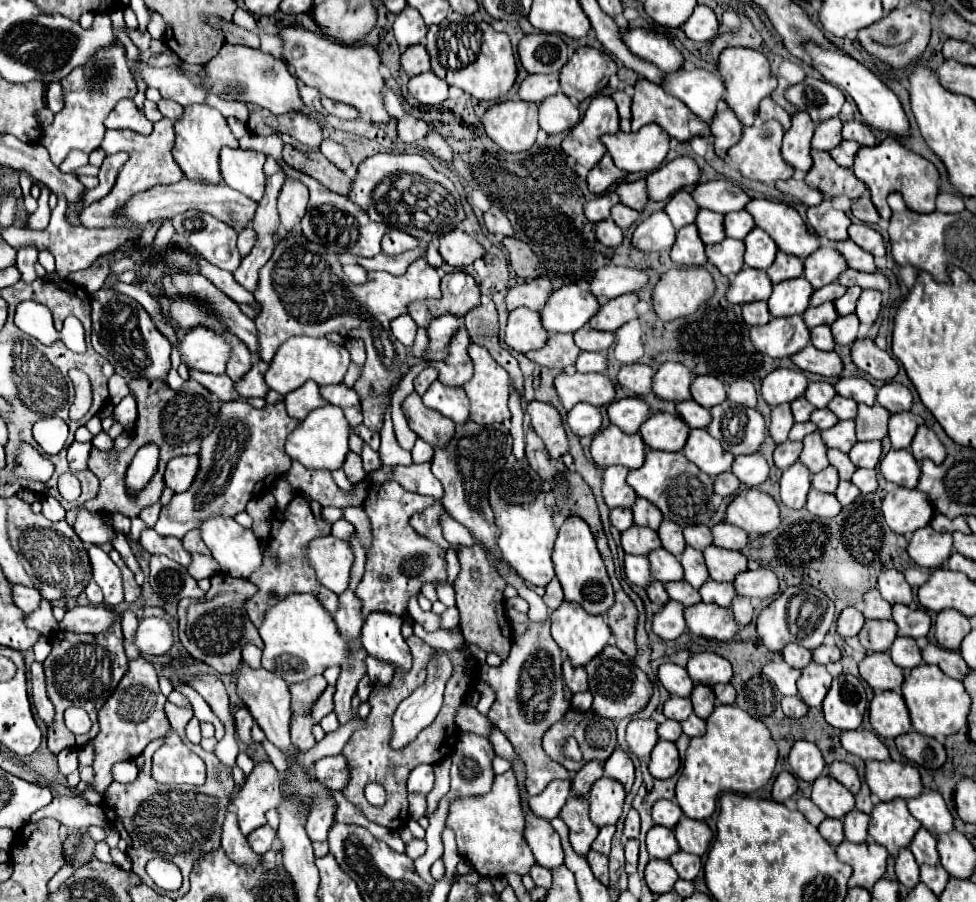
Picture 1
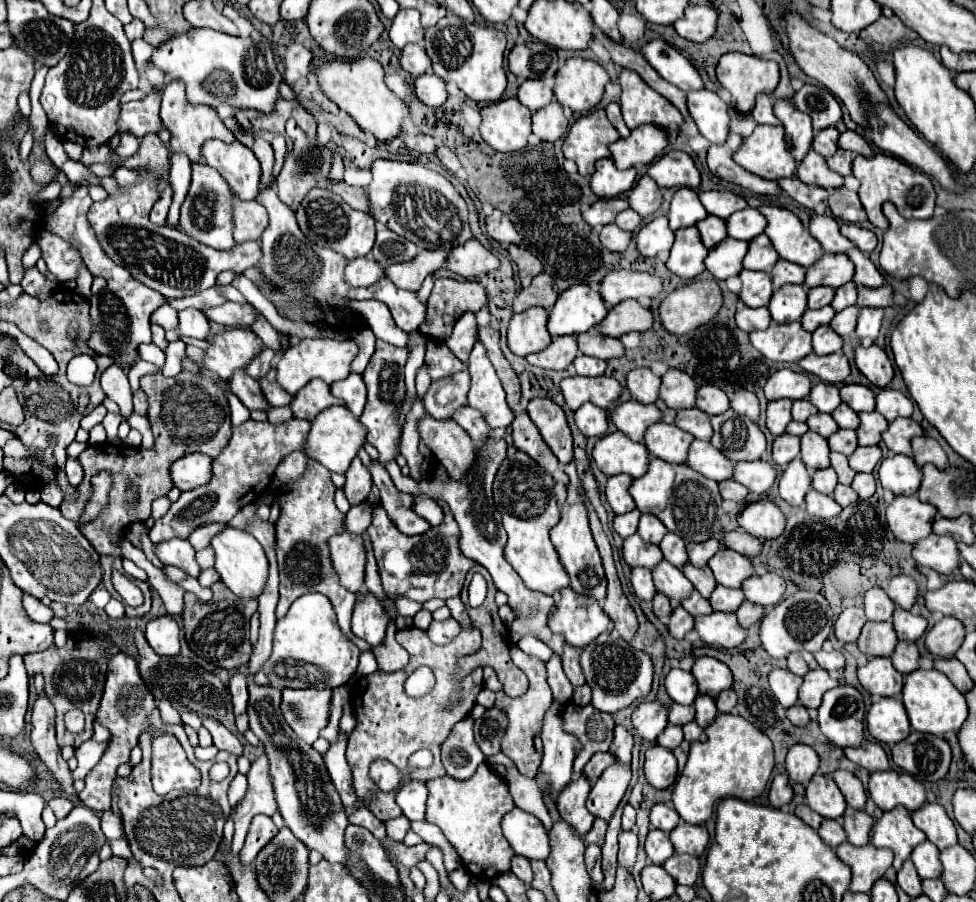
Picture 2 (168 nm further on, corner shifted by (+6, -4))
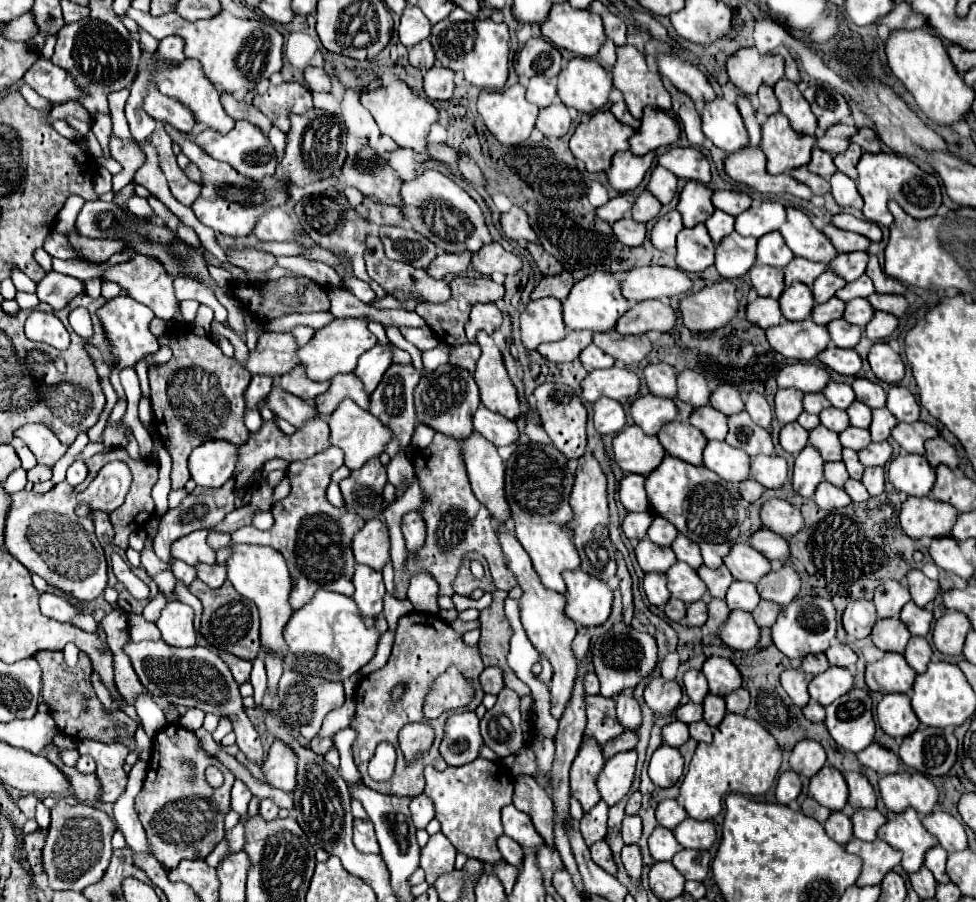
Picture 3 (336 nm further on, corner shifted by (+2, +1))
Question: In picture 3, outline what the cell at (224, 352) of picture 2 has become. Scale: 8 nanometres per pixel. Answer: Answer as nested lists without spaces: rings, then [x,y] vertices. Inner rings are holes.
[[[265,331],[259,337],[257,347],[249,351],[249,359],[243,363],[243,367],[251,375],[269,373],[273,377],[279,377],[297,363],[297,343],[293,341],[293,335]]]

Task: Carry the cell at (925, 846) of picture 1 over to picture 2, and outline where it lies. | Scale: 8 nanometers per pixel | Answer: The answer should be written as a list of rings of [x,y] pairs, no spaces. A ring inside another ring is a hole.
[[[921,842],[913,854],[911,854],[911,860],[919,872],[919,876],[923,880],[933,880],[933,878],[939,878],[941,876],[941,862],[939,862],[939,850],[929,842]]]

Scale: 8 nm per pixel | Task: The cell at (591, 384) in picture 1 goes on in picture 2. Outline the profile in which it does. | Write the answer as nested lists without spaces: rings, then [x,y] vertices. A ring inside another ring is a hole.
[[[571,376],[561,382],[561,392],[571,410],[577,410],[585,402],[593,402],[599,408],[609,410],[621,396],[621,384],[609,376]]]

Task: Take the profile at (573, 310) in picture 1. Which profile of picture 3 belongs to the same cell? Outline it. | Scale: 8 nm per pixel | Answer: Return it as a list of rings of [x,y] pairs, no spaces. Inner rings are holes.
[[[593,273],[573,285],[569,295],[561,301],[563,321],[567,329],[589,329],[589,331],[611,331],[617,319],[631,307],[631,303],[621,295],[619,281],[611,273]]]

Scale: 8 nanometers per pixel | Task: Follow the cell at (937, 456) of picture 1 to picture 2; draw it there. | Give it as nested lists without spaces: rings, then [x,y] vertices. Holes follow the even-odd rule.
[[[919,436],[911,440],[911,446],[913,446],[913,460],[917,462],[919,468],[925,464],[935,464],[939,470],[945,470],[947,454],[943,452],[937,440],[929,436]]]

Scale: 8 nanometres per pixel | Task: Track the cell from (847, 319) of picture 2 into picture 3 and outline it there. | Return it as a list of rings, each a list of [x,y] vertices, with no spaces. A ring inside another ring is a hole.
[[[851,299],[849,303],[845,303],[845,313],[843,313],[843,319],[849,321],[851,325],[857,325],[857,327],[865,327],[869,323],[869,319],[873,317],[875,309],[869,305],[867,299]]]

